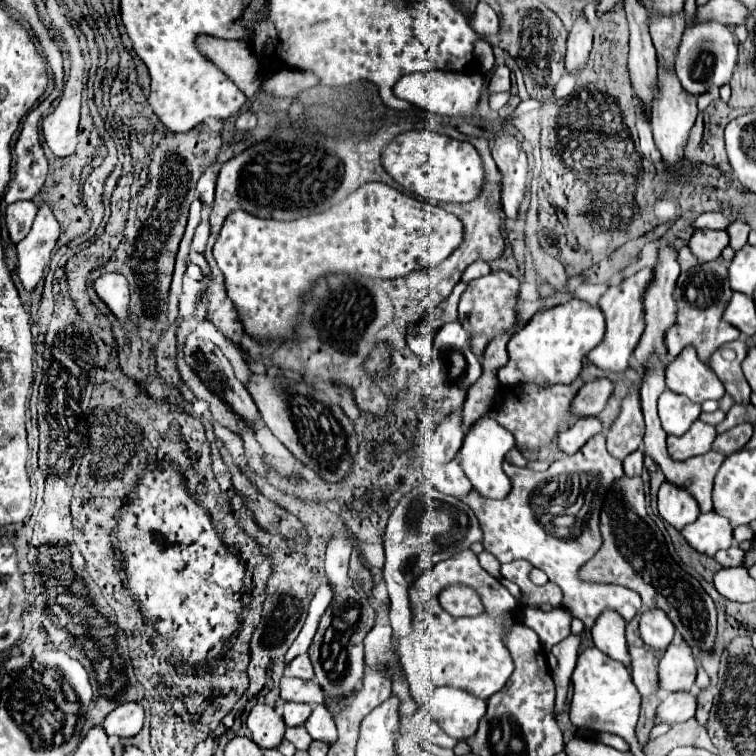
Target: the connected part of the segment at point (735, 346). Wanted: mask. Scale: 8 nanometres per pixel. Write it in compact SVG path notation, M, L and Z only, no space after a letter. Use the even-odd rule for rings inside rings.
M742 338L724 344L722 348L718 348L712 358L710 358L710 368L718 374L720 382L724 384L726 392L732 396L734 404L742 404L748 406L750 404L750 386L742 374L742 360L748 354L748 346ZM732 352L732 354L728 354Z

